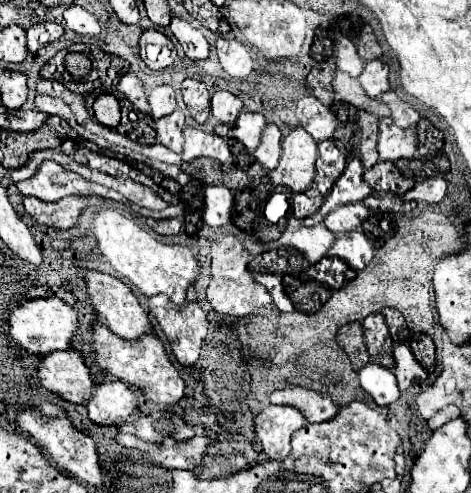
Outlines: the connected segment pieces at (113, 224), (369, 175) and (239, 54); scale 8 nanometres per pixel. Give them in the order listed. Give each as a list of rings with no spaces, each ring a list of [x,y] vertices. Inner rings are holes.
[[[102,210],[94,218],[92,228],[100,252],[112,264],[112,268],[130,280],[144,296],[166,294],[172,302],[182,304],[186,300],[186,290],[198,278],[200,266],[188,246],[182,244],[164,244],[156,238],[154,232],[132,222],[130,216],[124,216],[116,210]]]
[[[378,162],[370,170],[364,172],[364,180],[372,186],[372,190],[382,190],[382,192],[394,192],[396,196],[402,196],[408,192],[414,182],[410,178],[404,178],[392,162]]]
[[[218,38],[216,54],[218,54],[220,66],[222,66],[222,70],[226,70],[226,74],[236,76],[236,78],[246,78],[248,74],[252,74],[254,60],[250,56],[250,50],[244,44],[240,44],[236,40],[228,40],[228,38]]]

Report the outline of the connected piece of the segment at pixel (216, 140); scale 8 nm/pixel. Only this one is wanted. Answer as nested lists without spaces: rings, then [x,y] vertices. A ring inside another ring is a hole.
[[[186,128],[184,130],[184,150],[182,160],[190,162],[196,158],[212,158],[216,162],[232,162],[232,152],[228,148],[228,140],[220,138],[212,132],[204,132],[198,128]]]

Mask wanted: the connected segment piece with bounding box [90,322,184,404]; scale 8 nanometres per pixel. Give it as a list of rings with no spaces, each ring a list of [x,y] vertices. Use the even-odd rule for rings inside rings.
[[[94,322],[90,328],[90,344],[94,348],[94,362],[108,374],[114,374],[126,386],[138,388],[148,400],[158,404],[176,404],[184,396],[184,380],[170,362],[162,342],[152,334],[144,334],[136,342],[118,338],[104,324]]]

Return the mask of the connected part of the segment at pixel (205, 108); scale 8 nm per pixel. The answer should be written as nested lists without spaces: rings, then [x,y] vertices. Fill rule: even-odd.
[[[186,78],[182,82],[182,100],[186,108],[190,110],[190,116],[198,122],[204,124],[208,114],[210,114],[210,92],[204,82]]]

